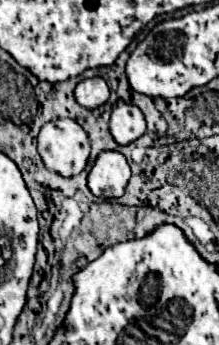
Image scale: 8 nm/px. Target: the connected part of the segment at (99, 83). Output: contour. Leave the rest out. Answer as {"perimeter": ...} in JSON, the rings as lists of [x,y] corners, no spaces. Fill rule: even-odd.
{"perimeter":[[[90,78],[82,80],[76,90],[76,102],[84,108],[100,108],[100,104],[106,104],[110,98],[108,84],[102,78]]]}

